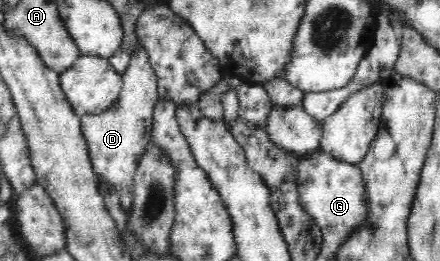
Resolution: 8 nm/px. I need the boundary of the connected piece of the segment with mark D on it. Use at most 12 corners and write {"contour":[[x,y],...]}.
{"contour":[[140,44],[119,97],[81,116],[94,173],[129,210],[158,77]]}

